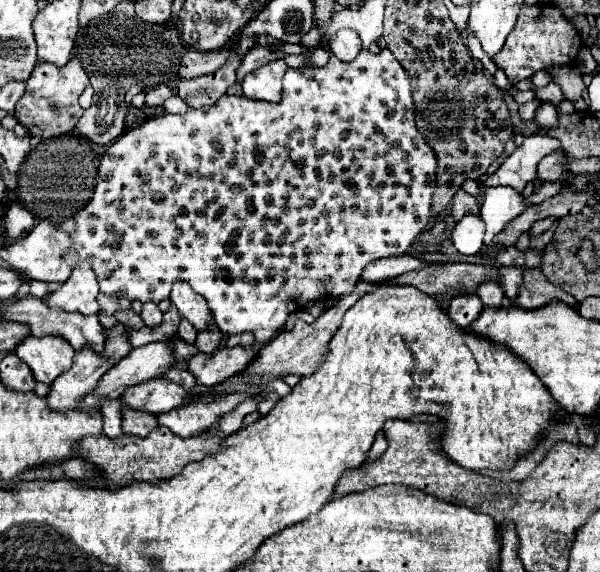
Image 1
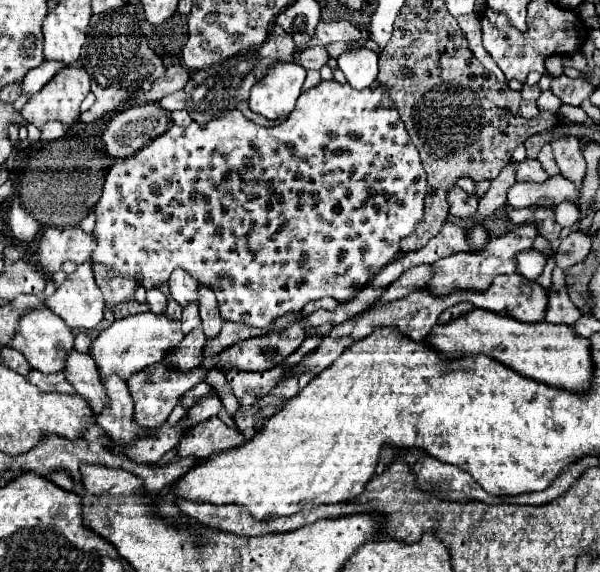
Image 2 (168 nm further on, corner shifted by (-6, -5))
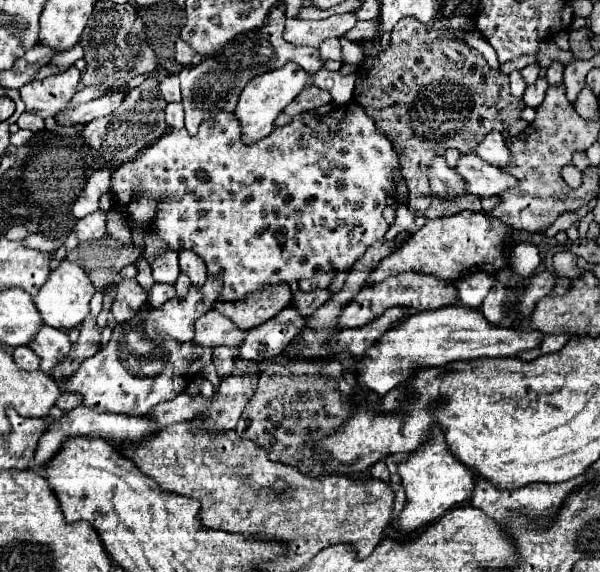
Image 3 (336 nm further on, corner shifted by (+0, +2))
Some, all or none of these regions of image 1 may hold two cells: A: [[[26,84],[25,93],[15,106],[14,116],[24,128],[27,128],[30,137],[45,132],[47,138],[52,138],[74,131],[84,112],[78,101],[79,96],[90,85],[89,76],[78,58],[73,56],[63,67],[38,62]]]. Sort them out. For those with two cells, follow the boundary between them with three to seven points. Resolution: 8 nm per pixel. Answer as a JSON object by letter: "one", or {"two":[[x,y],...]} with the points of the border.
{"A":"one"}

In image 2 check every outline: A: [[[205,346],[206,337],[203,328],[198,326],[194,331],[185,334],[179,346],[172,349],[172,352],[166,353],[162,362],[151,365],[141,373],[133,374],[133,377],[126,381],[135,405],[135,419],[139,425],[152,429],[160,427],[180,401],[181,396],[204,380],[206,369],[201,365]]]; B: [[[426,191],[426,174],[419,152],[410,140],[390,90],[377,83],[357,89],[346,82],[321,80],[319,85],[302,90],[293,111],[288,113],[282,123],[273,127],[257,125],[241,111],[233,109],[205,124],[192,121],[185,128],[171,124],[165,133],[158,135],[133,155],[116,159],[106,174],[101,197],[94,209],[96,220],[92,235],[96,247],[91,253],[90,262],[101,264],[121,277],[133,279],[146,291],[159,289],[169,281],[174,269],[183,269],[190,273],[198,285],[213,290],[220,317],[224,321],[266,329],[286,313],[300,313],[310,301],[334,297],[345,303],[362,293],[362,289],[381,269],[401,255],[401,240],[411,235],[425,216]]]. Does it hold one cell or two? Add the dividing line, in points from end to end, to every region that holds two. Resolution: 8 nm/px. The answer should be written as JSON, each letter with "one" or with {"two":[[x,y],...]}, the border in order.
{"A":{"two":[[162,362],[168,367],[178,369],[181,372],[186,372],[190,368],[200,366]]},"B":"one"}

